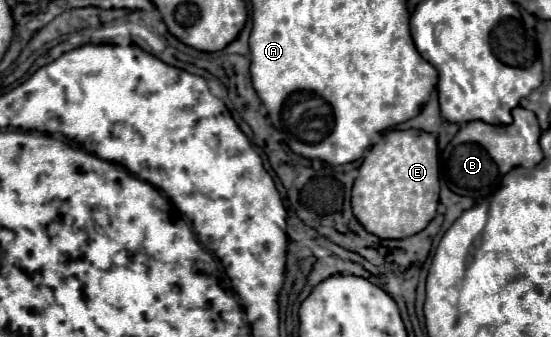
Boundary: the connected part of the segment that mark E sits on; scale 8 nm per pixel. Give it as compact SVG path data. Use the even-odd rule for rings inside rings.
M404 129L404 131L390 131L388 137L382 141L382 143L376 143L368 155L364 157L360 169L358 169L358 177L354 181L354 187L352 187L352 209L354 209L354 215L356 219L362 223L362 227L380 237L380 239L404 239L404 237L410 237L410 235L416 235L420 233L436 215L436 207L438 207L438 145L436 145L436 137L432 133L426 133L426 131L418 131L418 129Z

